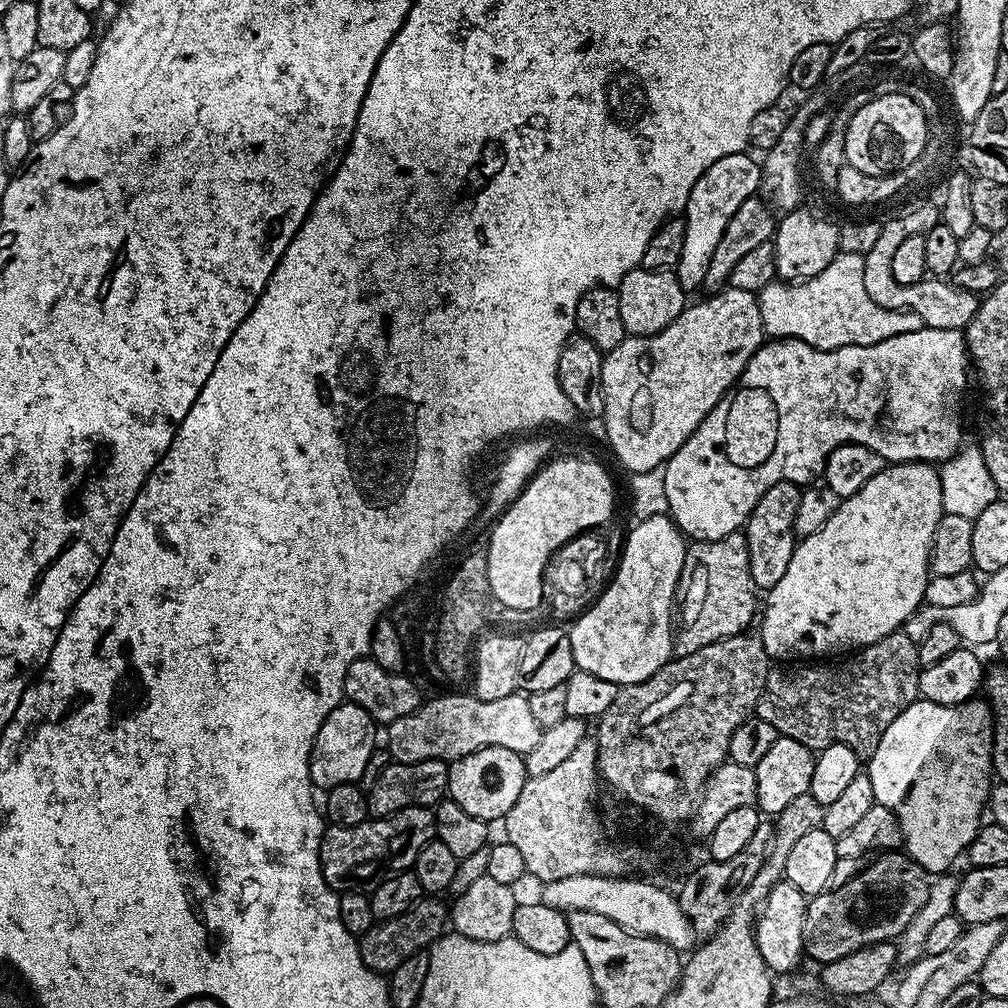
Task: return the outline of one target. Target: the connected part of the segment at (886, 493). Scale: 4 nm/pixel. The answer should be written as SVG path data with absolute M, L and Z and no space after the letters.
M911 460L905 464L889 463L881 472L874 474L874 478L870 478L870 482L866 482L866 486L862 486L862 490L858 490L858 494L843 497L838 510L830 518L830 522L826 522L826 526L822 526L822 530L803 537L797 543L794 554L790 558L790 566L786 566L786 574L782 574L782 579L767 593L768 605L765 608L763 605L758 634L762 638L768 657L773 661L780 660L776 662L792 662L795 661L792 660L795 656L816 655L812 657L828 658L831 657L828 656L831 652L844 654L849 650L859 650L866 647L867 644L878 642L884 636L890 635L891 632L903 629L906 618L910 618L910 614L914 614L917 608L925 603L924 595L930 579L932 539L934 530L941 518L944 517L944 513L940 473L933 465L926 464L923 460Z

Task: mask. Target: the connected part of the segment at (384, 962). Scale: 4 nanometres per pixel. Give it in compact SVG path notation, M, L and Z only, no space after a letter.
M422 898L414 902L414 906L406 910L406 914L373 923L372 928L366 930L358 940L362 960L367 968L381 974L390 974L415 952L425 951L429 946L435 945L445 935L444 927L447 929L450 924L449 905L440 900L443 899Z

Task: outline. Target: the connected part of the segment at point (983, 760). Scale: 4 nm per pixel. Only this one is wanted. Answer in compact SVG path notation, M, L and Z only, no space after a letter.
M917 698L910 706L906 706L906 710L902 710L902 714L898 714L898 718L894 718L894 722L890 722L890 726L886 726L886 730L878 742L878 750L874 750L872 757L867 760L866 771L870 778L870 783L874 786L874 798L876 802L882 806L886 806L898 818L900 829L904 835L903 847L906 849L907 855L916 860L918 866L922 866L925 872L929 874L947 873L951 869L948 867L959 856L961 859L965 855L970 842L976 837L976 831L982 826L980 815L983 812L985 815L986 805L990 800L990 785L994 780L992 746L992 710L988 707L987 699L973 698L954 706L938 706L938 702L930 702L923 698Z

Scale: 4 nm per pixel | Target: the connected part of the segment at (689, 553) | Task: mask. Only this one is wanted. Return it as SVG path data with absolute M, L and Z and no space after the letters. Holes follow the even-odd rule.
M743 531L721 540L697 540L687 545L678 597L678 627L674 632L676 656L689 656L702 646L738 636L758 616L758 589L750 574L750 550ZM756 616L756 617L755 617Z

